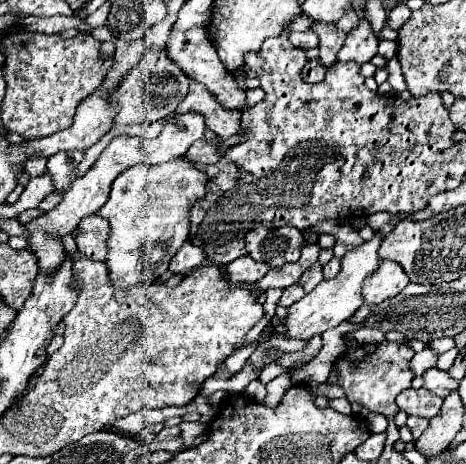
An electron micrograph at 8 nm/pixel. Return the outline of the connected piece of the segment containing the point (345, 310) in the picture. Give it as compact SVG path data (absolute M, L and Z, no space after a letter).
M375 230L371 240L363 242L361 246L355 246L345 254L345 258L341 260L341 272L335 278L323 280L315 290L305 294L299 302L295 302L289 308L289 316L285 318L289 338L311 338L315 334L323 334L325 330L345 322L363 304L363 294L361 294L363 282L381 266L381 258L377 254L381 242L383 242L383 234Z

